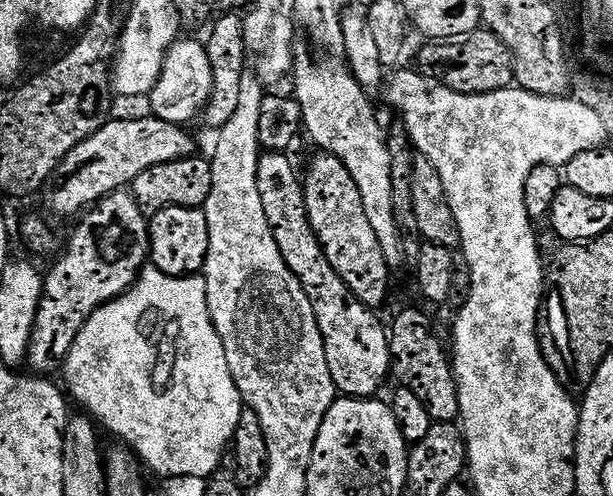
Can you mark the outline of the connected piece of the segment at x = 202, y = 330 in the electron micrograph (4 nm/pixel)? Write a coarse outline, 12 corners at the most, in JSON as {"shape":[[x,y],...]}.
{"shape":[[201,275],[85,318],[70,396],[162,478],[218,472],[243,398]]}

